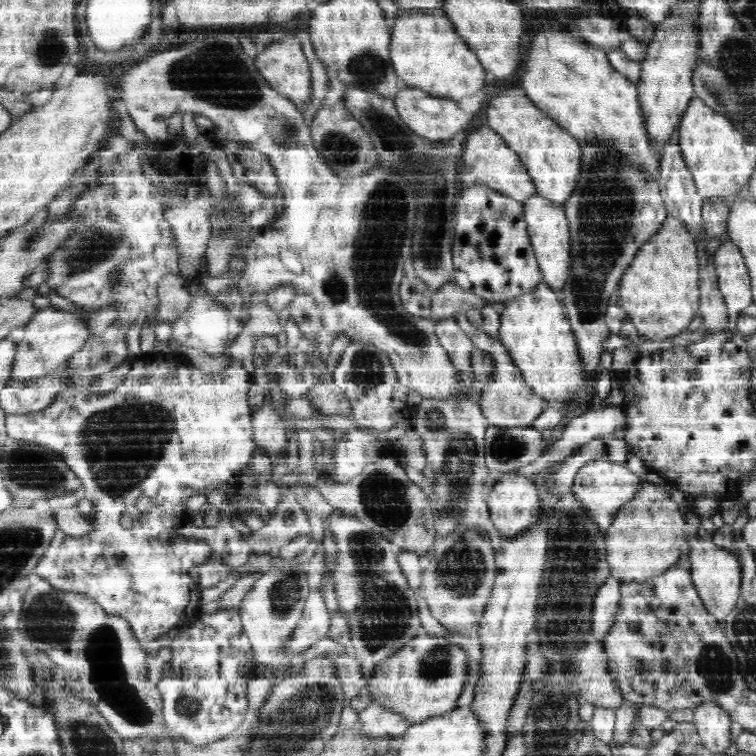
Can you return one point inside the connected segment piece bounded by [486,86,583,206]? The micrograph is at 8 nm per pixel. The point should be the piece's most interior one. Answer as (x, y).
(554, 158)

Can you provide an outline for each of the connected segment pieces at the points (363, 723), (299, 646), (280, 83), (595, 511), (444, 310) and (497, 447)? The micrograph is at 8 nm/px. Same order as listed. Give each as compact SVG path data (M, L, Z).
M374 700L358 714L357 724L364 730L364 734L368 734L368 738L399 738L409 727L406 719Z
M312 590L308 594L300 626L294 630L294 636L292 636L294 640L286 644L286 650L292 654L304 652L312 644L316 644L320 638L324 638L330 626L331 613L328 612L324 596L322 597L320 590Z
M289 36L280 43L267 44L264 51L257 54L255 66L274 90L297 106L310 102L310 66L296 37Z
M598 459L587 462L578 470L572 486L572 494L575 494L583 502L585 510L592 515L593 523L598 525L598 529L606 532L616 514L619 514L628 501L635 498L642 486L642 478L622 465L622 462Z
M456 284L444 286L444 290L438 290L432 296L431 319L434 322L446 320L446 318L452 319L460 311L466 314L468 309L482 308L484 304L491 305L491 302L472 292L466 292L464 288L456 286Z
M532 424L516 428L489 425L485 432L488 474L498 479L500 474L510 473L538 460L550 443Z

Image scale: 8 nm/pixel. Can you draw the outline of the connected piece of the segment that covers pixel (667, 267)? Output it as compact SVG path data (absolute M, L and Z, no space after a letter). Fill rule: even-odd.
M668 217L650 241L640 247L634 262L624 273L618 286L620 306L628 313L636 332L644 340L668 340L672 336L678 336L685 329L696 326L700 308L699 280L697 246L692 235L680 219Z

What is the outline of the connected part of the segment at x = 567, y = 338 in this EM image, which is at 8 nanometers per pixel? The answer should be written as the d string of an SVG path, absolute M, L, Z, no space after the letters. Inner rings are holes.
M541 284L534 292L506 303L500 312L498 341L506 347L534 394L557 406L571 406L588 399L583 358L579 358L570 319L551 286Z

